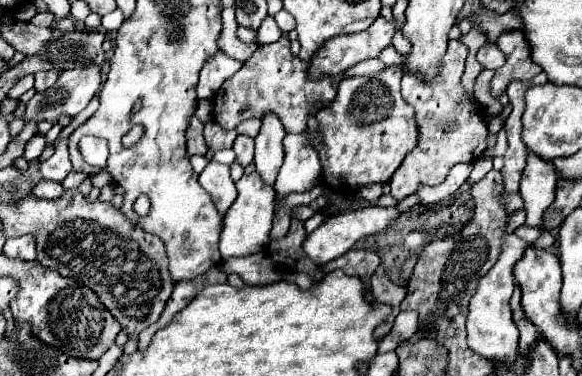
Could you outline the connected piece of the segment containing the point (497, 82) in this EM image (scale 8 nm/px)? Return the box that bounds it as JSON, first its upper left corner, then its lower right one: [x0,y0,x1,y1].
[490,31,542,99]

